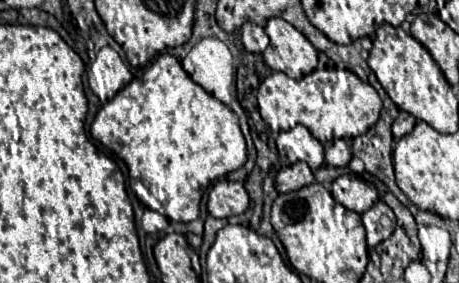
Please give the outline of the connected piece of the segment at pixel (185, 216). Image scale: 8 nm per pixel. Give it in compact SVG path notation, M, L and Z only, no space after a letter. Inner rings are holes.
M161 54L141 78L133 78L97 112L91 136L127 164L137 198L175 222L195 220L209 182L247 160L235 112L195 84L171 54Z

